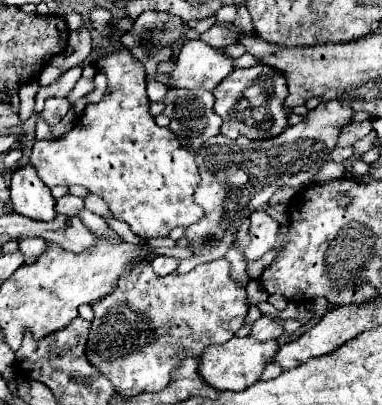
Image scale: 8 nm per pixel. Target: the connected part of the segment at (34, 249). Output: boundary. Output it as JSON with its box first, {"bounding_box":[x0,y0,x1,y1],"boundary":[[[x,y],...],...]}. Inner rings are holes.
{"bounding_box":[19,238,45,260],"boundary":[[[25,238],[25,240],[19,240],[19,250],[23,252],[23,256],[27,260],[37,260],[37,256],[41,254],[41,248],[45,248],[45,242],[41,238]]]}

